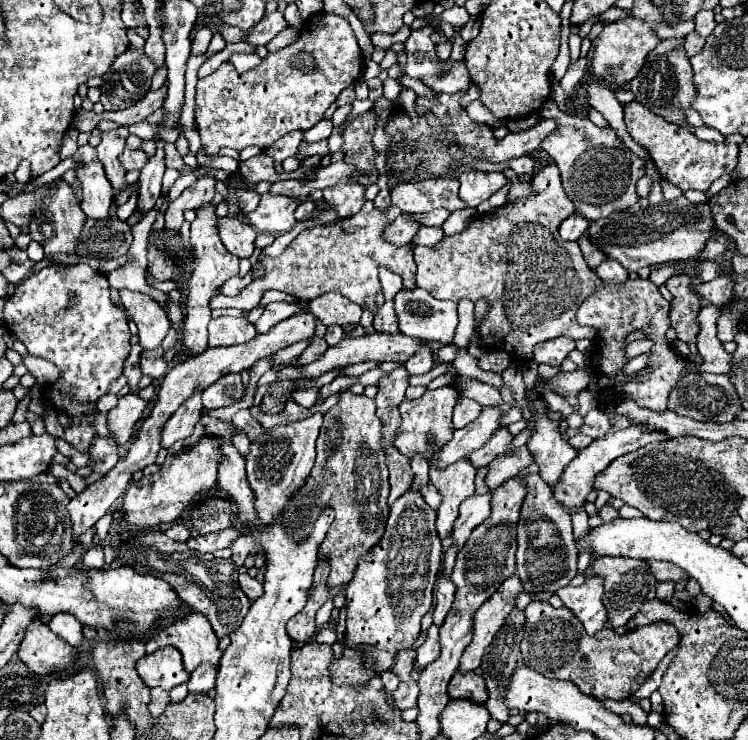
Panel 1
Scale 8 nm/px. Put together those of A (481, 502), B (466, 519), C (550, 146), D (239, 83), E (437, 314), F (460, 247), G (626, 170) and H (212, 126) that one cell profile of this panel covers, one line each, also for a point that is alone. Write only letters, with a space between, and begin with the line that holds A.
A B
C G
D H
E
F

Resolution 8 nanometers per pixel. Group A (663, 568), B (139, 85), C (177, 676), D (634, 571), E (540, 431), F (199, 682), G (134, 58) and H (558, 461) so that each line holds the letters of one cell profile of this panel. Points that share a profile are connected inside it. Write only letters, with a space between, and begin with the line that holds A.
A
B G
C
D
E H
F

